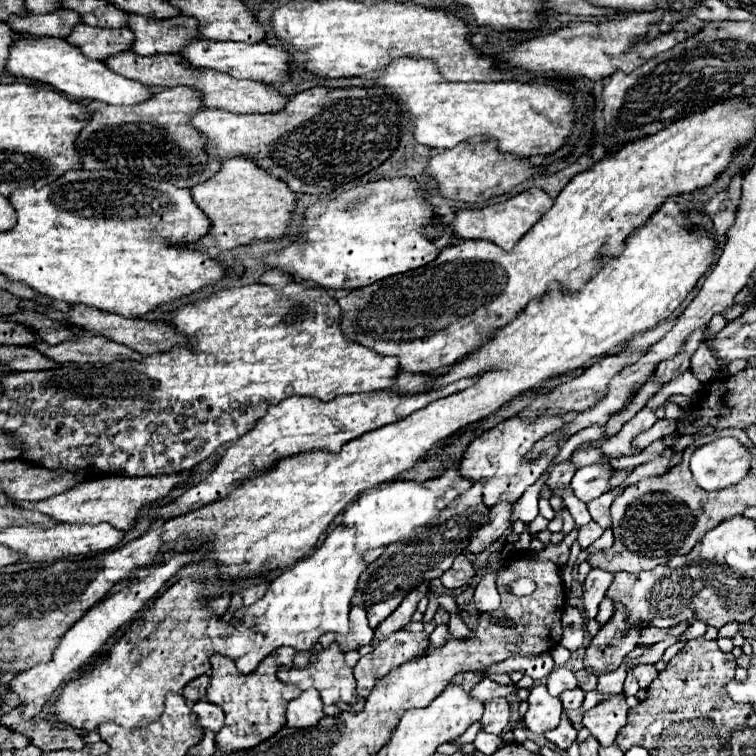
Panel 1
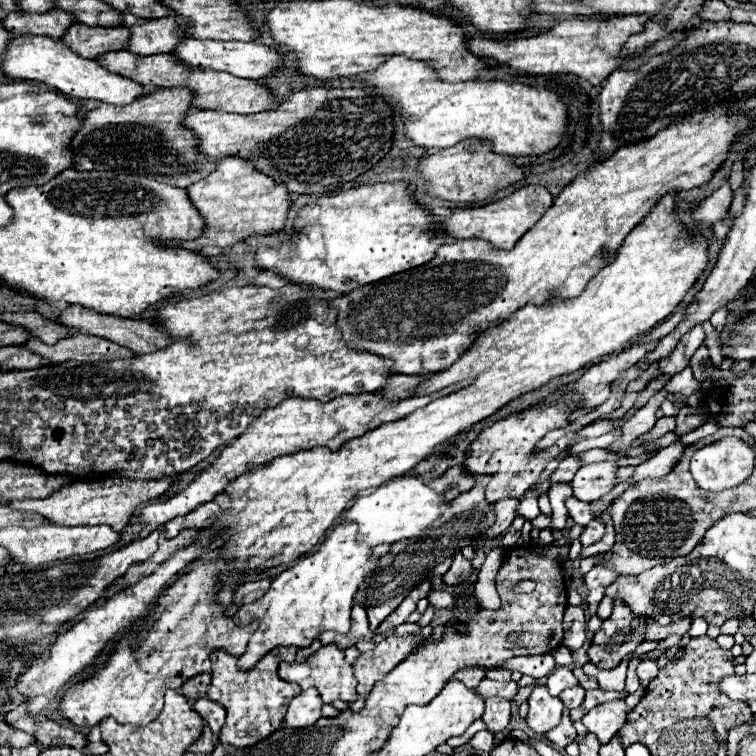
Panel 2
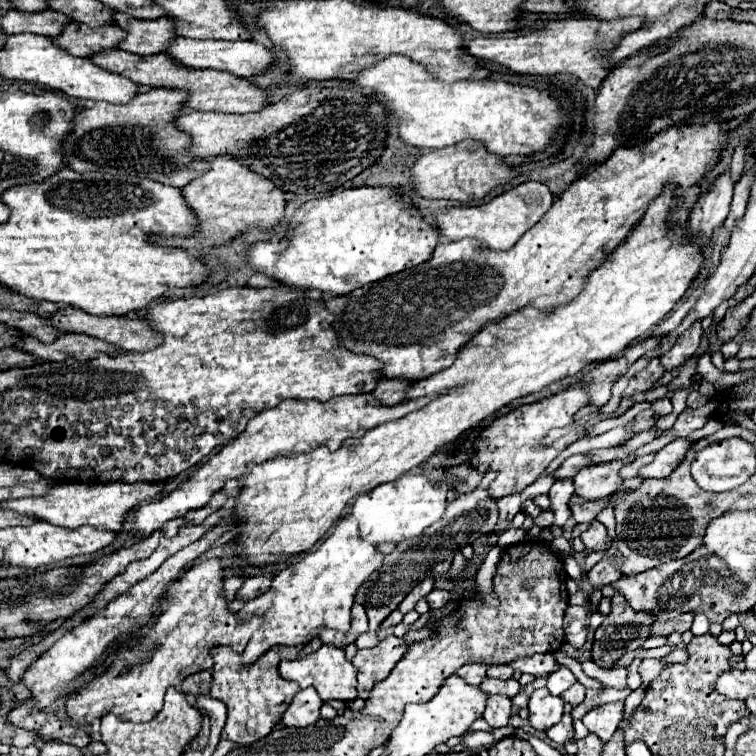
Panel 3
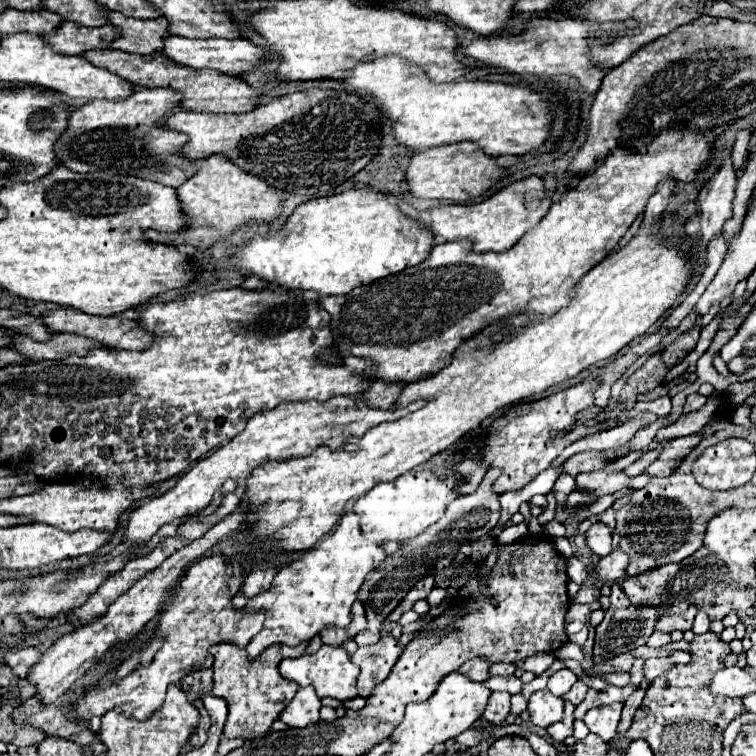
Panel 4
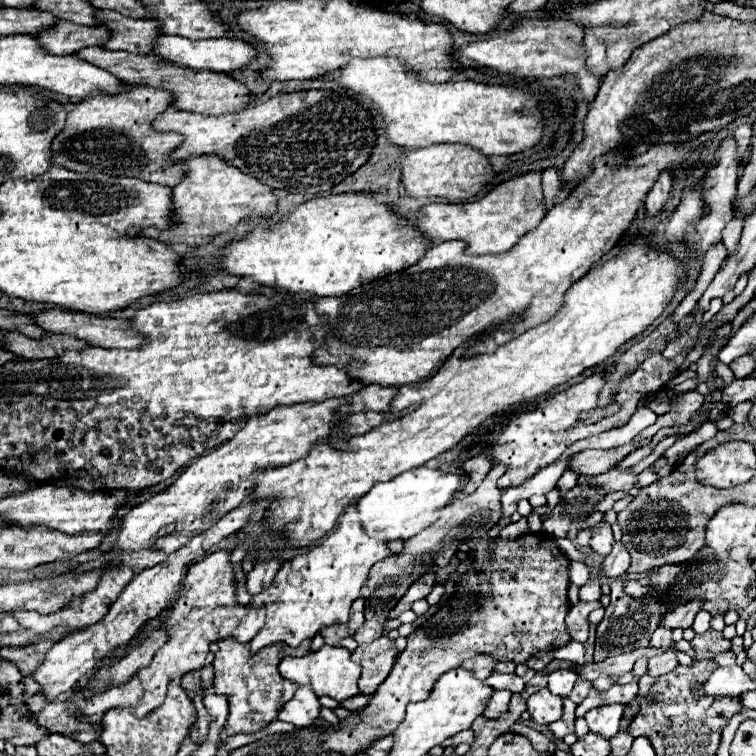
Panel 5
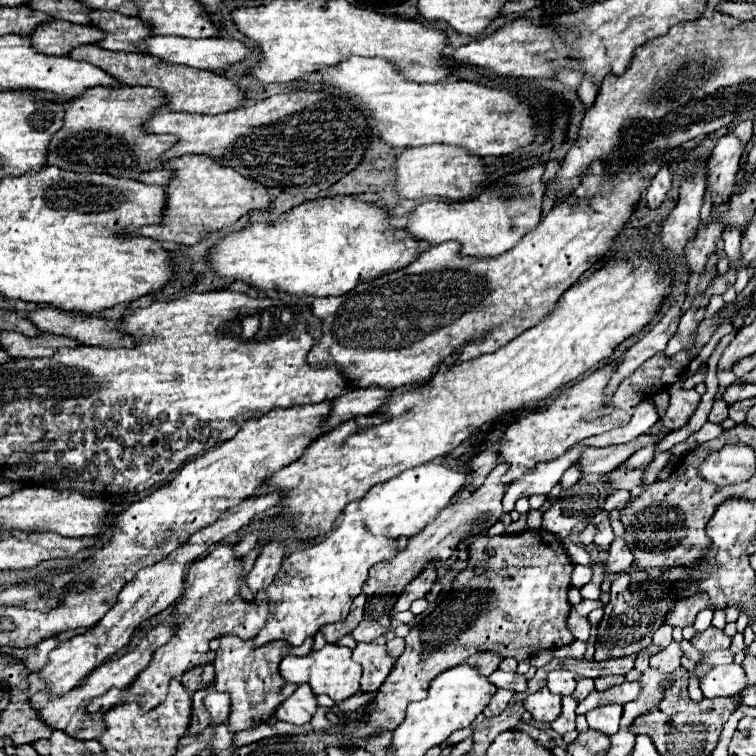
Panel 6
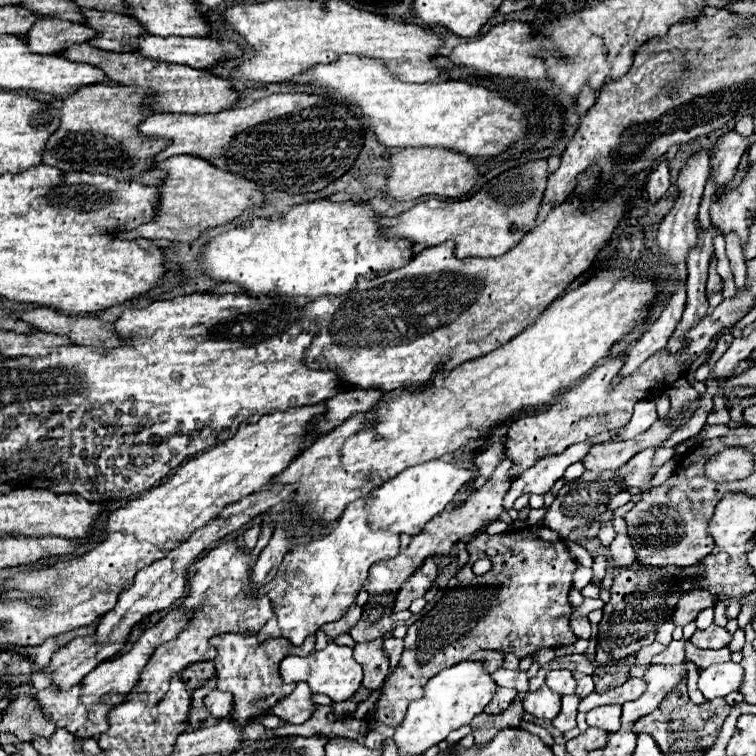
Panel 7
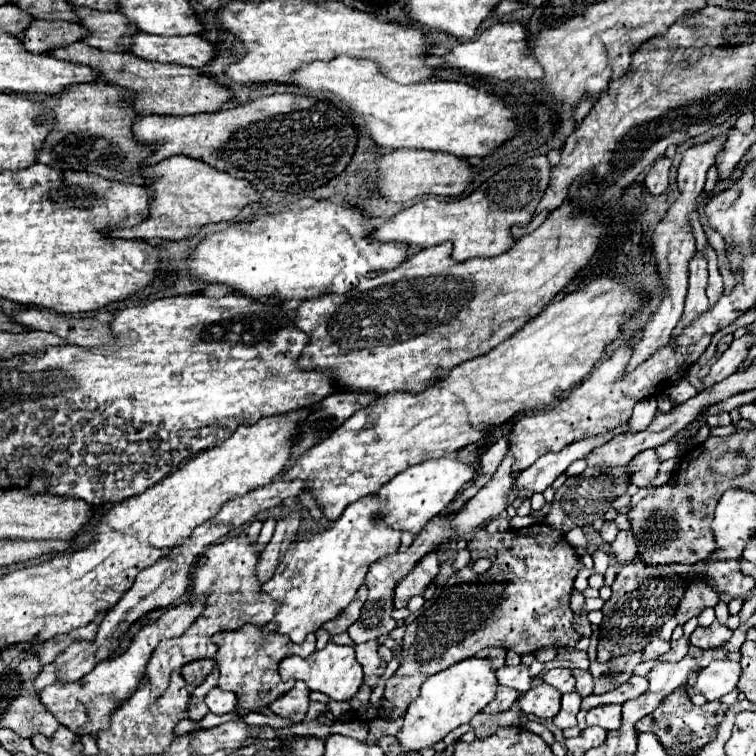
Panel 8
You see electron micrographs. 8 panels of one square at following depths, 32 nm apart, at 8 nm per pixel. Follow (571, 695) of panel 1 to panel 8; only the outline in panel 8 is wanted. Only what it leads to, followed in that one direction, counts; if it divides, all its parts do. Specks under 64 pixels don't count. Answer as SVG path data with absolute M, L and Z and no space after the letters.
M574 670L572 674L574 674L574 678L576 678L576 692L578 692L580 696L588 696L588 694L592 694L594 682L592 682L590 672L584 672L584 670Z

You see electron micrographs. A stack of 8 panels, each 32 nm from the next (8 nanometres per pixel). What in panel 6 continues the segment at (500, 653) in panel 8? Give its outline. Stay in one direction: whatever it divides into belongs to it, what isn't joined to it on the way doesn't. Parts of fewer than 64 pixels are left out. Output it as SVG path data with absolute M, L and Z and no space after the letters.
M478 652L476 656L470 656L466 660L466 664L474 666L480 672L480 676L490 676L498 668L500 662L502 662L500 656L494 656L492 652Z

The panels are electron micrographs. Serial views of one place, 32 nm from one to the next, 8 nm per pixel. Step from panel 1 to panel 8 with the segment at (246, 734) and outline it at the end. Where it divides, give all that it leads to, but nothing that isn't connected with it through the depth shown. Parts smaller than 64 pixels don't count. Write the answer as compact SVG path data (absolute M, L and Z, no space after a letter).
M244 626L236 632L220 632L212 638L212 642L218 646L216 654L216 666L220 672L218 688L230 690L236 694L238 704L236 712L238 716L246 716L250 712L258 712L258 708L270 706L276 698L284 696L288 690L294 688L294 682L284 682L278 674L278 664L290 654L312 654L316 648L316 636L308 634L306 640L296 646L282 634L264 634L256 626Z

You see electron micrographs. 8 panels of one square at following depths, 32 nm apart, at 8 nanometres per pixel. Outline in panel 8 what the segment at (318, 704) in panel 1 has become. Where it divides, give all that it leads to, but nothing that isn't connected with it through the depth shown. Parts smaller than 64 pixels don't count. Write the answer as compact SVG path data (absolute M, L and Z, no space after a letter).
M296 682L296 686L280 696L280 700L272 702L270 704L270 710L282 718L288 718L290 722L302 722L306 718L306 712L308 712L308 706L310 706L310 688L304 684L304 682Z

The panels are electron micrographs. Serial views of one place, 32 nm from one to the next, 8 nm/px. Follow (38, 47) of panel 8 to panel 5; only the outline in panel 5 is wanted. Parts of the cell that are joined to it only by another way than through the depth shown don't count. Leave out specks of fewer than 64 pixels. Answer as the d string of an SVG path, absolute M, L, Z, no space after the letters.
M60 20L52 30L38 34L40 44L52 54L72 54L88 46L104 46L108 42L110 30L104 26L80 26L74 22Z

